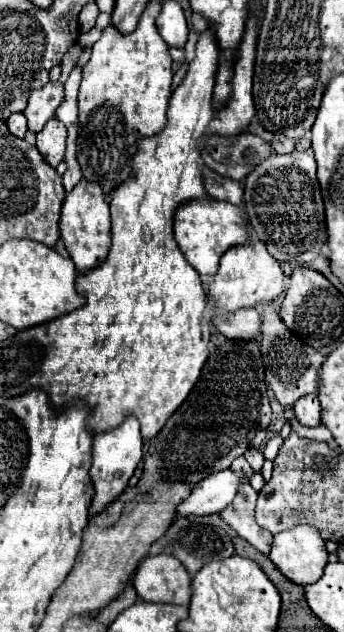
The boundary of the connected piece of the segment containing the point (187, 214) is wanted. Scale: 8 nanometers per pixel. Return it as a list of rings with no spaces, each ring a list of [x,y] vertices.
[[[193,200],[191,204],[183,204],[179,210],[177,210],[177,216],[175,216],[175,240],[185,256],[185,260],[205,278],[211,278],[217,268],[219,268],[219,258],[233,246],[241,246],[249,240],[249,230],[247,230],[247,220],[245,220],[245,214],[239,206],[233,206],[229,202],[219,202],[219,200]]]

